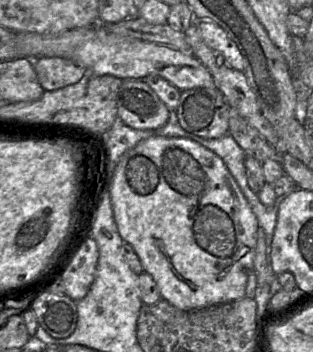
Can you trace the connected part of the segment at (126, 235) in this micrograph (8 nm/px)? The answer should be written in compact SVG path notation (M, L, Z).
M152 136L122 155L108 185L118 232L133 247L143 271L156 282L162 299L178 309L193 310L245 297L248 278L254 272L259 225L217 154L187 138Z

